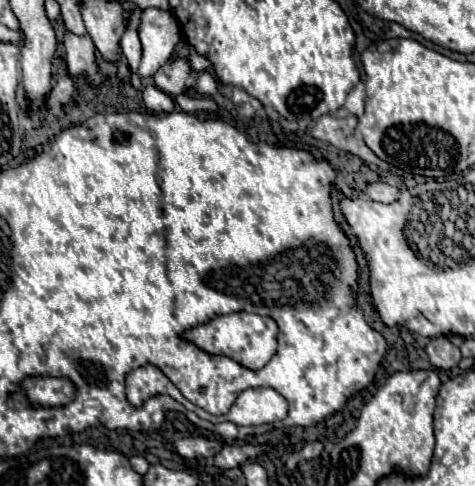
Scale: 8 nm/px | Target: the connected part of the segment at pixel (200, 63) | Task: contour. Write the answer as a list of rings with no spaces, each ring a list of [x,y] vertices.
[[[185,44],[189,48],[189,62],[193,66],[193,70],[211,70],[211,62],[207,58],[203,58],[201,54],[197,54],[197,50],[191,44]]]

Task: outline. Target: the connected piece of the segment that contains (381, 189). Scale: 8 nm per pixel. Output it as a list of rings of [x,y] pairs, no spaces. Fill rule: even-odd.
[[[369,182],[365,186],[365,196],[371,198],[371,200],[377,200],[377,202],[393,202],[397,200],[397,188],[385,184],[385,182]]]

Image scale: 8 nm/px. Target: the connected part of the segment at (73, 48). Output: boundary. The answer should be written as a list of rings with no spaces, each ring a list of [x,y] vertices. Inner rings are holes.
[[[65,30],[63,42],[65,42],[65,50],[67,50],[65,62],[69,66],[69,72],[73,76],[85,76],[91,84],[99,84],[103,80],[103,76],[101,76],[97,60],[95,60],[95,46],[93,46],[91,36],[89,34],[77,36],[77,34]]]

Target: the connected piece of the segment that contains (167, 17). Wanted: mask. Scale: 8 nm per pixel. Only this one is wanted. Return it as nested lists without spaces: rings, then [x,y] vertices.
[[[147,8],[141,14],[139,38],[143,44],[143,60],[137,74],[147,78],[153,76],[169,60],[175,46],[181,42],[179,22],[171,12]]]

